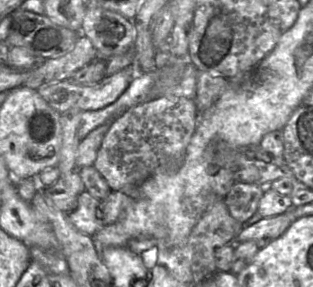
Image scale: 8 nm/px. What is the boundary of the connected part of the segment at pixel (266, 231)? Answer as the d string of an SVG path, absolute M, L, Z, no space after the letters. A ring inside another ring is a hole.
M290 211L277 216L263 218L250 226L244 226L236 243L253 241L259 249L282 236L293 221Z

